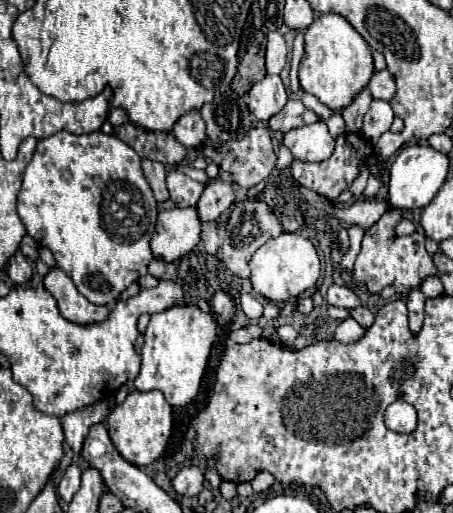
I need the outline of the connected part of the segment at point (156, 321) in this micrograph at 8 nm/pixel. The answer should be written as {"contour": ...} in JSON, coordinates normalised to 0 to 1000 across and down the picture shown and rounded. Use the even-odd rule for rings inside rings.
{"contour":[[[382,598],[364,610],[333,614],[311,680],[311,723],[294,750],[302,762],[351,758],[382,797],[417,789],[439,766],[466,676],[479,657],[479,630],[435,598]]]}

